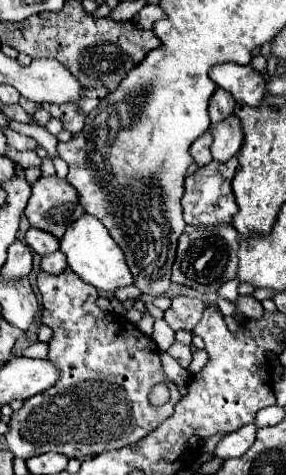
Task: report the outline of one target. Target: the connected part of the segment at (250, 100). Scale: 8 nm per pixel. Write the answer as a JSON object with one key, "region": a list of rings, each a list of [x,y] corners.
{"region":[[[233,62],[217,64],[211,68],[209,76],[219,88],[231,92],[231,96],[237,102],[245,102],[249,106],[259,106],[265,94],[265,80],[251,64],[247,66],[239,66]]]}

